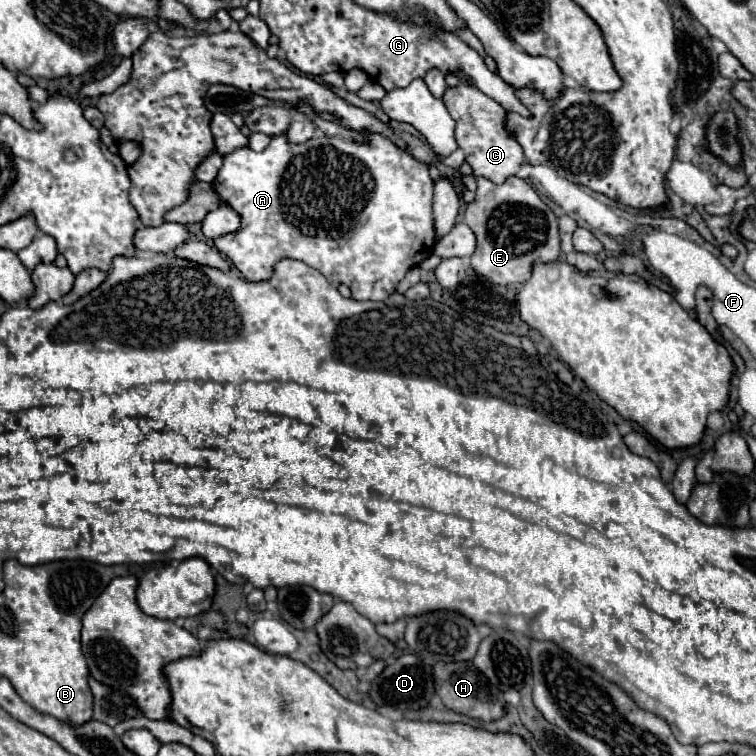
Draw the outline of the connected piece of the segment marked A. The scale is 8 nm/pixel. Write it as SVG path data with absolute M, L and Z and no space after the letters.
M367 132L365 144L353 144L353 142L347 142L341 138L329 138L325 134L315 134L305 144L289 144L289 140L285 140L283 134L273 136L271 144L263 152L253 152L249 146L245 146L245 148L237 148L237 150L225 154L223 166L219 168L219 172L213 180L213 190L217 192L217 196L221 196L221 202L231 206L241 218L241 228L233 234L225 234L225 236L217 238L215 246L223 256L227 256L233 262L233 266L247 280L253 280L253 282L267 280L273 272L273 264L279 258L293 258L293 260L305 262L307 266L319 270L333 286L347 284L351 288L351 296L355 300L385 300L389 294L395 292L397 284L403 280L407 270L411 270L413 266L419 266L427 256L433 254L433 246L435 246L435 228L433 228L433 212L431 212L433 180L429 178L427 164L415 160L411 154L407 154L403 148L399 148L393 140L389 140L381 134Z

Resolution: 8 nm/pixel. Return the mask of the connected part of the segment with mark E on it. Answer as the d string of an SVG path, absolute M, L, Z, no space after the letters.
M509 176L503 184L493 184L487 178L477 178L477 190L475 190L475 200L467 204L465 210L465 222L467 226L475 232L477 236L477 250L471 256L471 266L477 274L483 278L495 282L495 284L521 284L531 278L531 268L535 262L553 262L561 256L561 246L559 246L559 226L557 226L557 216L553 210L539 198L539 194L521 178Z

